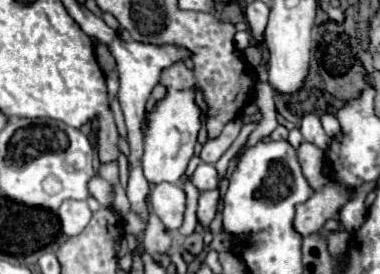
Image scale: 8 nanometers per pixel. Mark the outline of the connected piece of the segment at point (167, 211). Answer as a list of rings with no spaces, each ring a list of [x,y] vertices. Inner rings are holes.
[[[157,184],[151,192],[151,204],[169,232],[181,226],[185,212],[185,190],[181,184]]]

